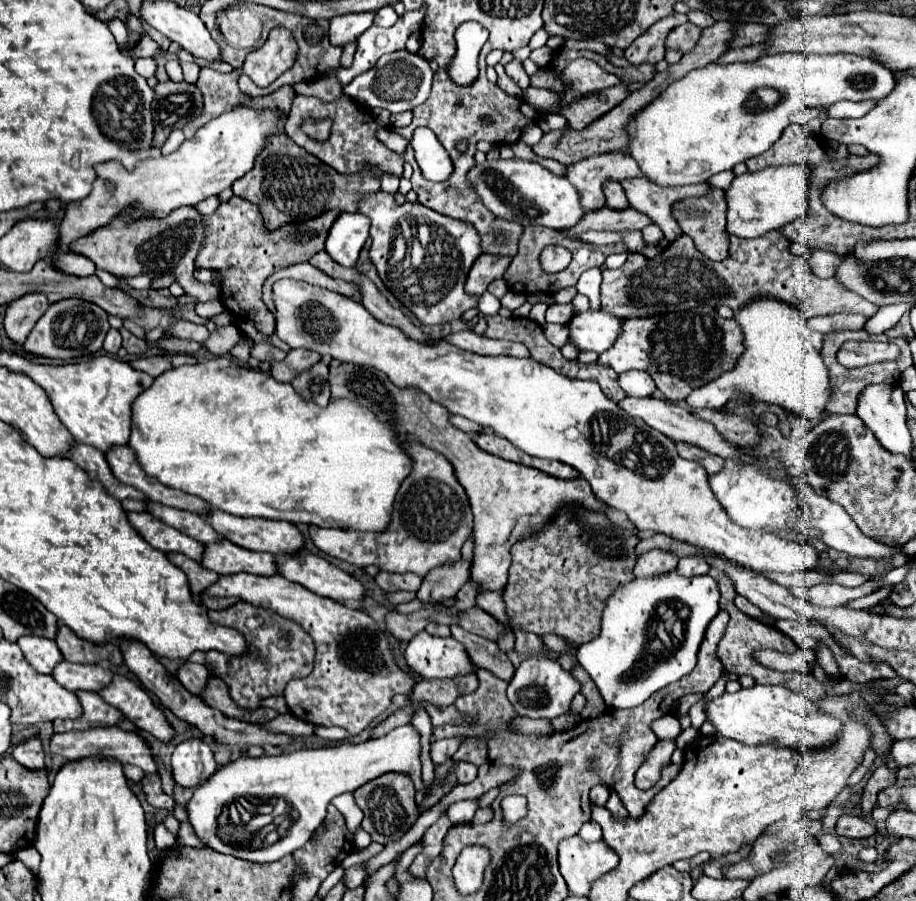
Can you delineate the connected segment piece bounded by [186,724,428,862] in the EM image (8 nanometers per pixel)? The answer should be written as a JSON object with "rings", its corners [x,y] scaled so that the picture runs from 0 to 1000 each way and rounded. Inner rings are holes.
{"rings":[[[445,804],[445,806],[437,806],[437,808],[432,808],[430,812],[424,812],[424,817],[417,817],[417,819],[408,819],[408,821],[400,821],[400,824],[395,824],[395,826],[389,826],[389,828],[384,828],[384,826],[376,826],[376,828],[367,828],[367,830],[347,830],[347,832],[345,832],[345,830],[330,830],[330,832],[321,832],[321,835],[314,835],[314,837],[306,837],[306,839],[286,839],[286,841],[273,841],[273,839],[266,839],[266,841],[260,841],[260,844],[255,844],[255,846],[249,846],[249,848],[247,848],[247,850],[242,850],[242,852],[240,852],[240,855],[238,855],[238,857],[236,857],[236,859],[234,859],[234,861],[231,861],[231,863],[227,866],[227,868],[223,868],[221,872],[216,872],[216,875],[214,875],[214,879],[212,879],[212,883],[207,886],[207,890],[205,890],[205,895],[203,895],[203,899],[205,899],[205,910],[207,910],[207,915],[210,915],[210,919],[212,919],[212,923],[214,923],[216,928],[218,928],[218,932],[221,932],[221,935],[223,935],[225,939],[229,939],[231,943],[236,943],[236,946],[240,946],[247,949],[258,950],[258,952],[266,952],[266,954],[273,954],[273,957],[299,957],[299,954],[306,954],[308,950],[319,948],[321,943],[325,943],[325,941],[330,941],[330,939],[332,939],[332,937],[334,937],[334,935],[338,932],[338,928],[343,926],[343,921],[345,921],[345,919],[347,919],[347,917],[349,917],[349,915],[354,912],[354,908],[356,908],[356,897],[358,897],[358,892],[360,892],[360,888],[362,888],[365,883],[369,883],[369,881],[376,881],[376,879],[386,879],[389,875],[393,875],[395,870],[400,870],[402,866],[408,866],[408,863],[413,863],[413,861],[417,861],[417,859],[421,859],[421,857],[445,857],[445,859],[450,861],[450,866],[452,866],[452,870],[454,870],[454,877],[456,877],[456,879],[461,879],[463,883],[467,883],[467,877],[463,875],[463,870],[461,870],[461,866],[459,866],[459,815],[456,815],[456,810],[454,810],[452,806],[448,806],[448,804]],[[260,883],[303,883],[303,886],[310,886],[310,888],[312,888],[312,903],[310,903],[308,908],[299,908],[299,917],[301,917],[301,919],[299,919],[299,923],[301,923],[301,928],[299,928],[301,932],[299,932],[299,935],[295,935],[295,937],[290,937],[290,939],[273,939],[271,935],[269,935],[269,937],[264,937],[264,935],[260,935],[260,932],[255,932],[255,937],[253,937],[253,935],[245,935],[245,932],[242,932],[242,930],[238,928],[238,906],[242,903],[242,897],[245,897],[245,895],[249,895],[249,892],[253,892],[253,890],[255,890],[255,888],[258,888]],[[312,908],[314,908],[314,925],[312,928],[306,930],[306,923],[303,923],[303,917],[306,917],[306,912],[308,912],[308,910],[312,910]]]}

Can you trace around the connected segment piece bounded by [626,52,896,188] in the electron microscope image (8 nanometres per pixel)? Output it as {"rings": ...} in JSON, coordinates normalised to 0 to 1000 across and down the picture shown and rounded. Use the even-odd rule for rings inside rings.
{"rings":[[[856,58],[823,69],[773,71],[731,93],[686,135],[686,171],[697,180],[703,198],[716,206],[773,202],[775,195],[836,169],[876,120],[904,120],[917,111],[963,111],[976,93],[976,80],[963,69],[924,58],[904,62]],[[828,98],[845,98],[852,104],[847,118],[819,124],[814,113]]]}

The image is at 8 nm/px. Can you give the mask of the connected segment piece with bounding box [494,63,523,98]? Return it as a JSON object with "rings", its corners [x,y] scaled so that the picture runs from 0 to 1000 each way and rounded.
{"rings":[[[544,70],[539,75],[544,82],[545,97],[558,107],[569,109],[571,107],[571,100],[552,82],[550,73]]]}

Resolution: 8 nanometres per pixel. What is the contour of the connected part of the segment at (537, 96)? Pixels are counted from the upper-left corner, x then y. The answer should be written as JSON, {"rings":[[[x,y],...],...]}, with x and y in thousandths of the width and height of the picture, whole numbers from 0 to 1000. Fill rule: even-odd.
{"rings":[[[576,95],[576,100],[572,100],[572,111],[583,115],[585,120],[594,120],[596,124],[603,124],[609,118],[609,107],[605,102],[583,95]]]}

